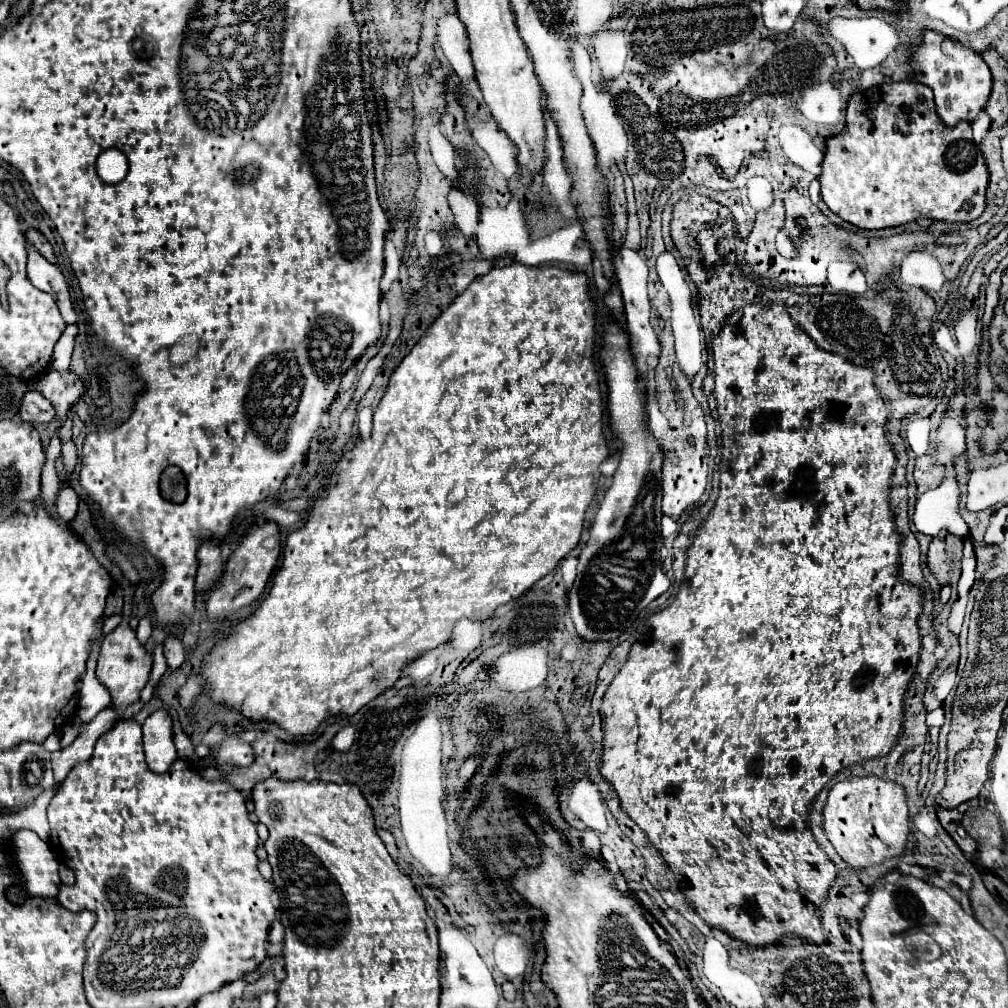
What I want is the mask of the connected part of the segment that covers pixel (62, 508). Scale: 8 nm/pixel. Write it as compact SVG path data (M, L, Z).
M65 483L65 485L63 485L63 493L59 493L59 495L57 495L57 501L55 501L57 513L59 513L65 521L71 521L71 519L75 517L75 513L77 513L77 503L79 503L77 493L73 491L73 487L71 487L69 483Z

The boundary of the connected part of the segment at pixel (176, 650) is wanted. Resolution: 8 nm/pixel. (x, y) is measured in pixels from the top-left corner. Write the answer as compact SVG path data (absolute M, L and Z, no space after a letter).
M167 637L165 645L163 645L163 651L165 651L167 665L169 665L171 669L179 667L179 665L183 663L183 659L185 659L185 649L183 649L181 641L179 641L179 639L175 639L175 637Z

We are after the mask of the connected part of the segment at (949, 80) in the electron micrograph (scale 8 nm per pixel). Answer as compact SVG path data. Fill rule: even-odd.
M925 31L923 45L913 55L913 71L913 81L919 81L933 89L937 113L941 121L949 127L955 127L959 121L975 121L975 117L985 109L989 101L993 77L985 61L981 61L977 53L963 47L959 41L947 39L939 33Z

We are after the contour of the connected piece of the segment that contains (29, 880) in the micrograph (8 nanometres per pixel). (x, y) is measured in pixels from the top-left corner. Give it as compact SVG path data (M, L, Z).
M21 829L13 833L9 847L13 861L25 877L29 894L33 897L55 897L61 885L57 873L59 863L51 853L47 841L43 841L35 831Z

